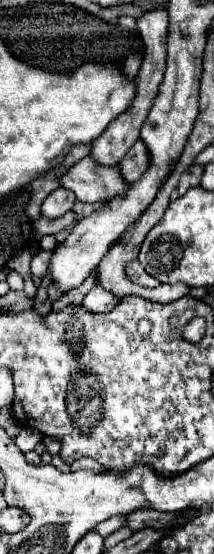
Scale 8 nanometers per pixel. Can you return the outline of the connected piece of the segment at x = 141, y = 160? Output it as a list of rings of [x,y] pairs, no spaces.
[[[136,140],[134,146],[128,150],[124,160],[118,164],[122,176],[126,176],[128,184],[136,182],[144,176],[146,168],[150,168],[150,152],[142,140]]]

